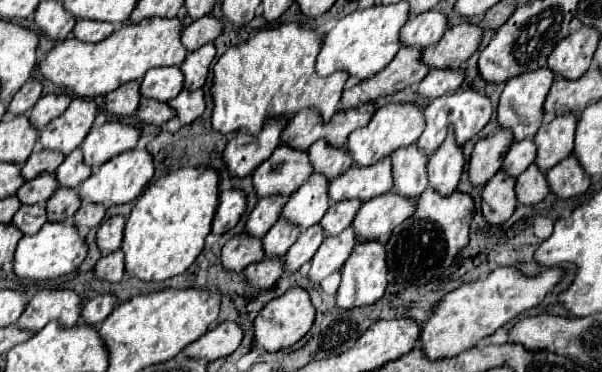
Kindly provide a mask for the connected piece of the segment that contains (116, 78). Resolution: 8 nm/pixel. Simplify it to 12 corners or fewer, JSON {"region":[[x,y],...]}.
{"region":[[181,19],[55,43],[39,73],[81,99],[177,65]]}

